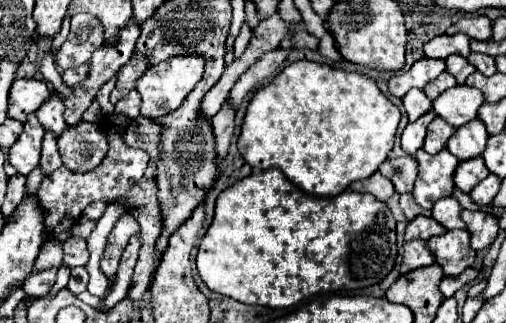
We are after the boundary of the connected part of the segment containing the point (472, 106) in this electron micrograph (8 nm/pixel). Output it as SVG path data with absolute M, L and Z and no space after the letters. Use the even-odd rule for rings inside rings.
M457 85L453 89L443 91L435 101L435 113L445 119L455 129L473 121L477 117L477 109L483 105L483 93L479 89L471 89L467 85Z

